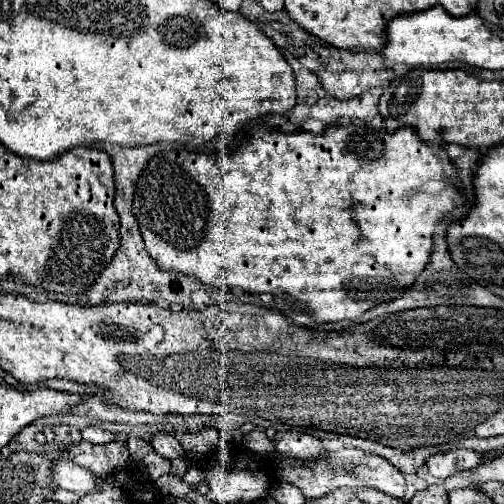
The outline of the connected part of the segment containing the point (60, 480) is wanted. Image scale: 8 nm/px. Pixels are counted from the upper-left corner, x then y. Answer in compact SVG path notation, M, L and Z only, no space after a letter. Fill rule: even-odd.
M59 460L59 464L53 462L53 470L55 474L53 476L53 482L59 486L59 488L65 488L65 490L71 490L75 494L89 494L95 490L95 476L91 472L87 472L85 468L79 468L77 464L73 462L65 462L65 460Z

